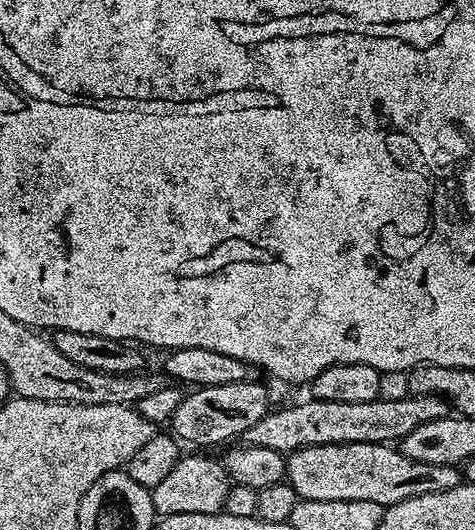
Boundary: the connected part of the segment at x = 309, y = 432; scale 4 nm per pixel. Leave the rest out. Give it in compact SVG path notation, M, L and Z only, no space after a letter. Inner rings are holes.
M436 394L409 395L396 402L388 402L381 398L372 402L328 402L306 398L303 404L277 408L267 412L264 418L260 418L260 422L256 422L256 426L248 426L248 430L244 430L240 437L241 443L264 446L267 450L276 450L283 454L292 453L297 448L321 444L390 444L400 442L416 426L424 422L443 420L452 412L450 403Z

